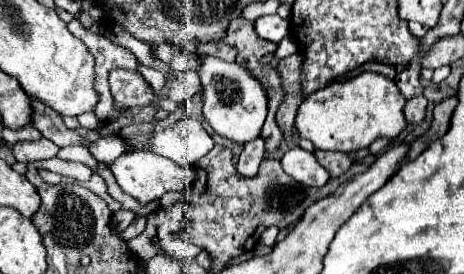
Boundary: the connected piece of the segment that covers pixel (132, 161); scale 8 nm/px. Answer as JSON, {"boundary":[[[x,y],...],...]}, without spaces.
{"boundary":[[[138,150],[138,152],[124,152],[122,156],[118,156],[112,164],[110,170],[116,178],[116,182],[120,184],[120,188],[134,196],[136,200],[140,200],[142,204],[152,202],[156,198],[160,198],[162,194],[170,192],[170,190],[182,190],[192,177],[194,176],[193,168],[182,168],[174,162],[170,162],[168,158],[162,158],[158,154],[148,154],[146,150]]]}

